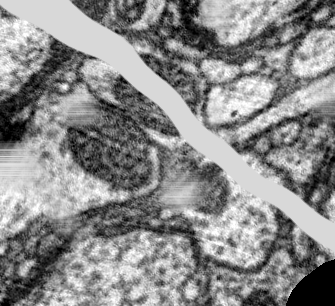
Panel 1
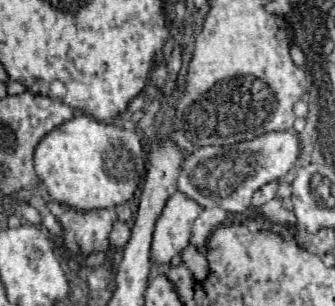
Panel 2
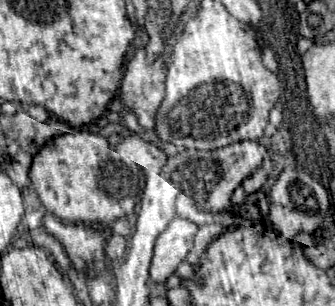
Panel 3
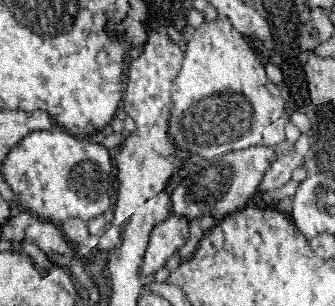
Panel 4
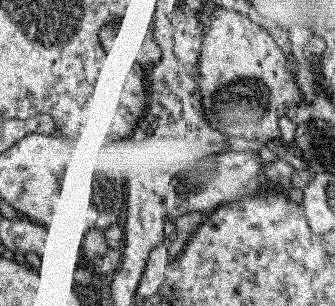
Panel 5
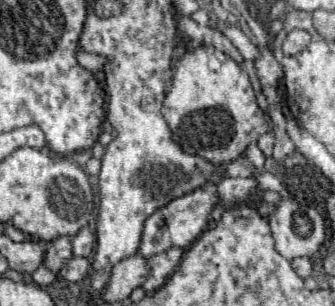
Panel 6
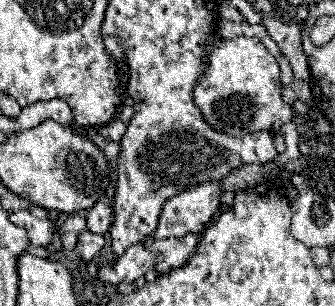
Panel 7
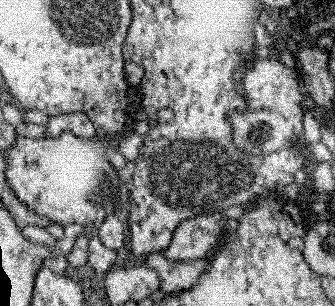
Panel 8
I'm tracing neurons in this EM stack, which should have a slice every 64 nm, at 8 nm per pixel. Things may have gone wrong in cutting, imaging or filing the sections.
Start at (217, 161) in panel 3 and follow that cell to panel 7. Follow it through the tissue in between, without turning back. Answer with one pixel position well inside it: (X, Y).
(191, 212)

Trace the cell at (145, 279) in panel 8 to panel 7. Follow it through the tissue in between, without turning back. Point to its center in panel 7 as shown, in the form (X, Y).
(134, 263)

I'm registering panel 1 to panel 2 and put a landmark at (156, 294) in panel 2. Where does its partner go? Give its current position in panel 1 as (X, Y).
(315, 67)

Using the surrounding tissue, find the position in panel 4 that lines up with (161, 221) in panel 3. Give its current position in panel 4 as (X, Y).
(157, 211)

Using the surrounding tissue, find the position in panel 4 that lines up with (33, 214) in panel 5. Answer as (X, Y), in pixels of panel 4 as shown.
(41, 209)

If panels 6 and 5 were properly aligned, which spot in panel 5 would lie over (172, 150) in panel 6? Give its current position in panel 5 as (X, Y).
(209, 122)

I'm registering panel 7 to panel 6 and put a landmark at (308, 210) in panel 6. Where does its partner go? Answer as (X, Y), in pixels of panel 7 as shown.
(328, 199)

